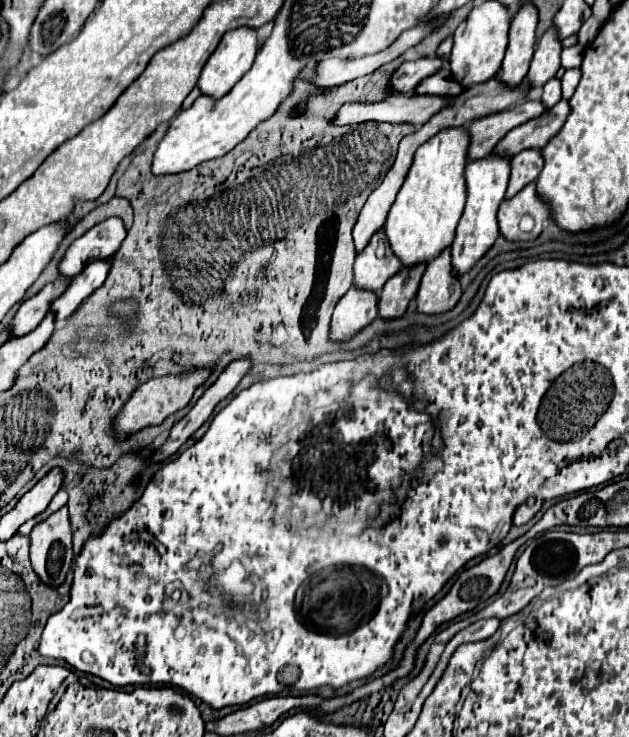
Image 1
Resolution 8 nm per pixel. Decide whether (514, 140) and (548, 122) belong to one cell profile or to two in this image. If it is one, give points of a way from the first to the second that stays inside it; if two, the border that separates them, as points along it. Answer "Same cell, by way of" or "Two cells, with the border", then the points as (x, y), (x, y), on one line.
Same cell, by way of (522, 131)

